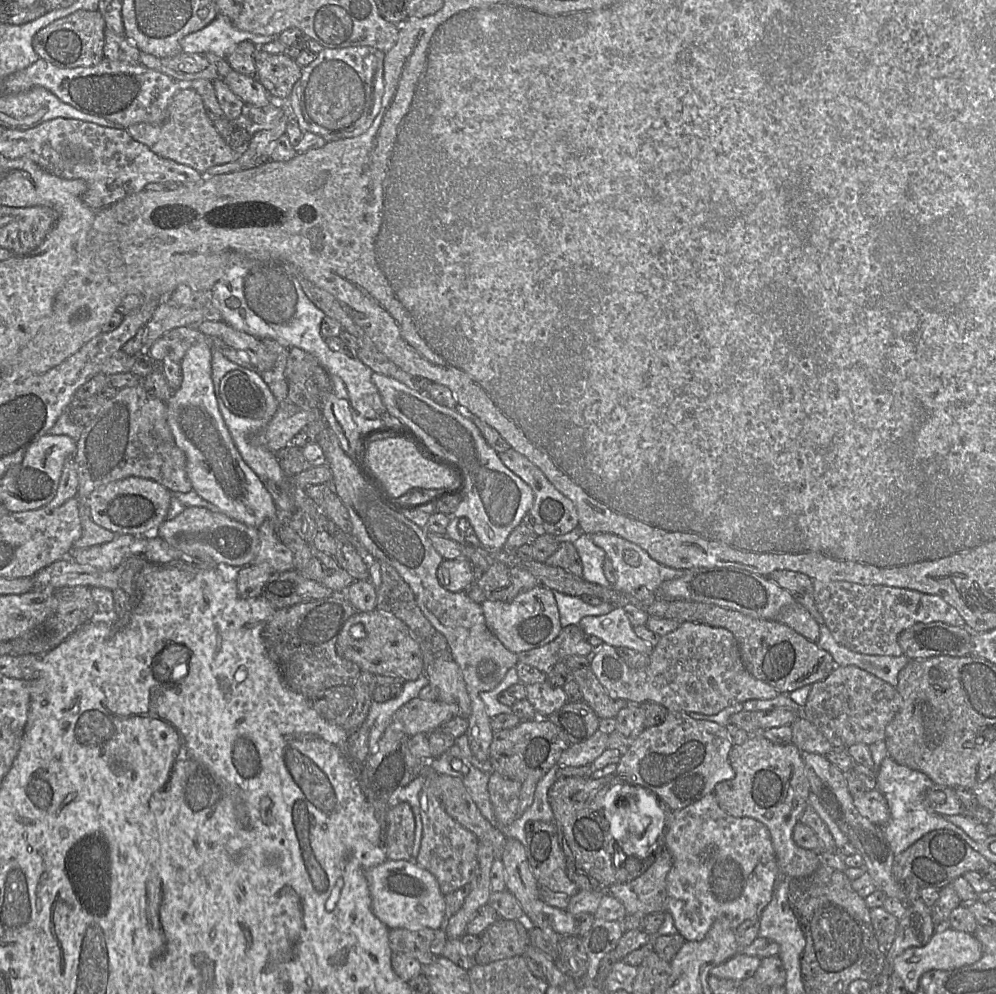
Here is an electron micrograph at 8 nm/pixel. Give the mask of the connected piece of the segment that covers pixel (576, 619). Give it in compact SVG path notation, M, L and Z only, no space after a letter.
M563 593L556 594L556 603L559 609L562 628L569 625L579 625L580 620L585 616L605 615L615 608L608 602L592 606L584 602L581 597Z

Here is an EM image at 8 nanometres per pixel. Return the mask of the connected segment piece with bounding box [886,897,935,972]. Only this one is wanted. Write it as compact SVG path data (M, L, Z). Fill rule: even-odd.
M919 897L906 905L905 915L899 920L896 936L886 953L887 972L891 972L891 962L910 947L925 946L935 933L931 908Z

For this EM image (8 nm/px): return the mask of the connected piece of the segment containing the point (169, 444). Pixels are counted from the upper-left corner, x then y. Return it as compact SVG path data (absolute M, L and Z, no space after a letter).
M142 384L119 389L115 397L107 399L98 415L84 427L77 441L75 461L79 481L76 498L79 505L86 503L89 495L98 487L131 476L151 479L171 493L187 493L193 489L186 472L185 453L176 445L168 425L166 403L150 396Z

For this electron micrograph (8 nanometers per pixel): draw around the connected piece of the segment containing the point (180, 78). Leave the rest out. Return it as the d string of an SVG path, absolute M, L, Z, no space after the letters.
M182 51L176 56L161 58L141 52L140 64L166 74L182 84L197 79L214 81L219 78L218 70L205 54Z

